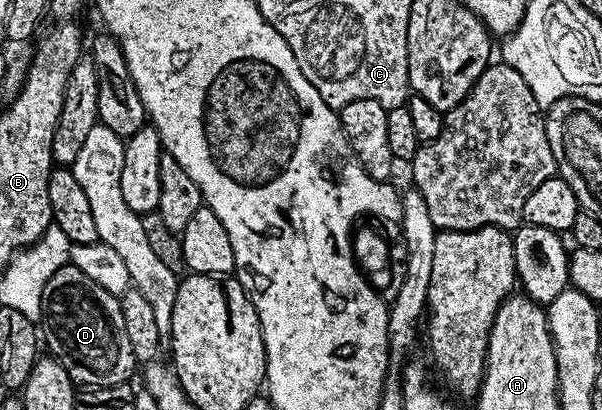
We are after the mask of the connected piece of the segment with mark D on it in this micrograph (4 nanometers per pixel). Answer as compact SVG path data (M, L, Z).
M68 262L67 265L64 266L61 270L57 270L57 274L53 274L53 278L49 278L49 282L45 282L45 290L43 291L43 318L41 321L41 332L45 337L45 348L50 355L54 356L57 362L61 362L61 366L65 366L65 374L69 374L69 378L71 381L77 385L82 386L83 388L100 388L101 386L117 386L118 384L128 383L132 378L131 375L136 375L137 372L137 361L135 359L135 355L133 354L133 346L129 346L129 338L125 335L125 318L121 314L121 306L119 305L119 297L114 296L113 294L109 294L109 290L101 290L101 286L97 286L97 282L93 282L93 278L87 277L86 274L81 274L81 270L77 270L77 266Z

